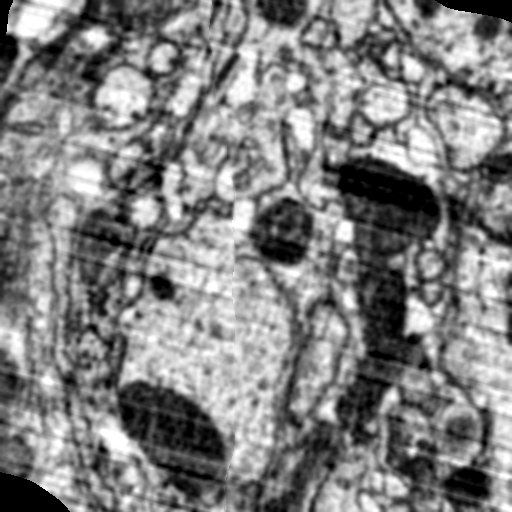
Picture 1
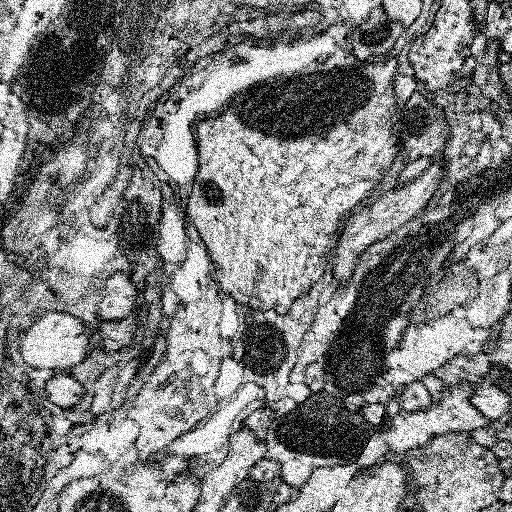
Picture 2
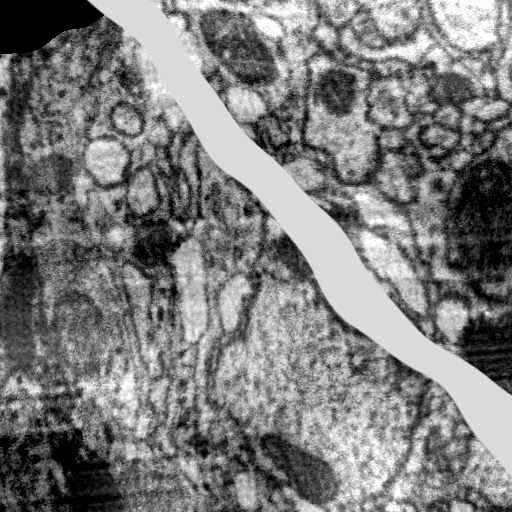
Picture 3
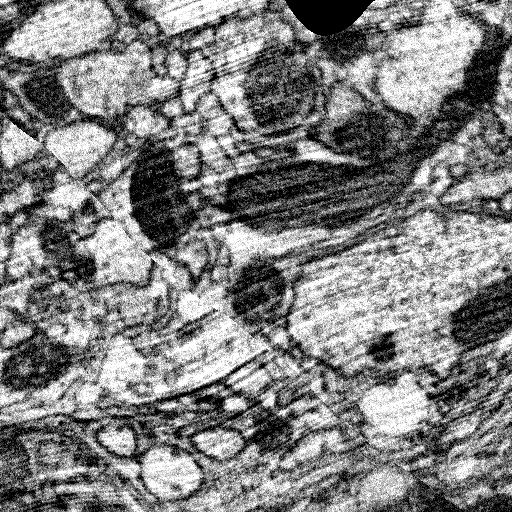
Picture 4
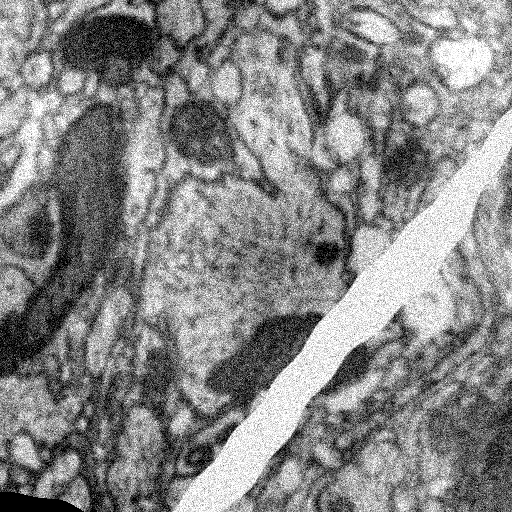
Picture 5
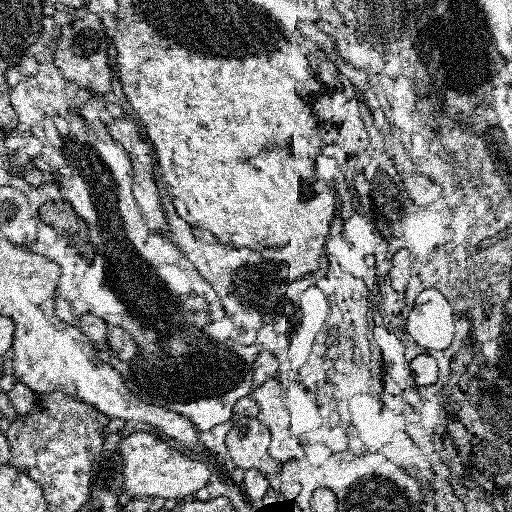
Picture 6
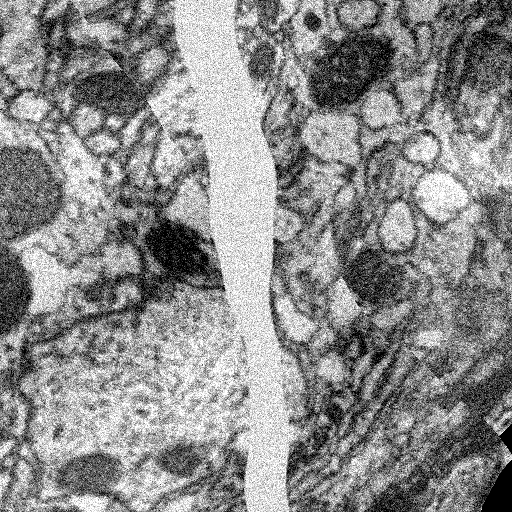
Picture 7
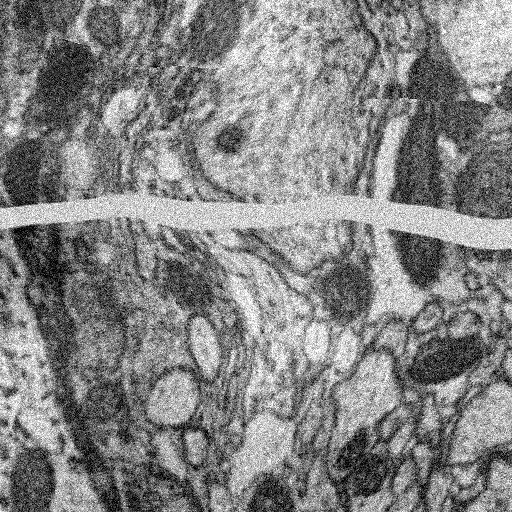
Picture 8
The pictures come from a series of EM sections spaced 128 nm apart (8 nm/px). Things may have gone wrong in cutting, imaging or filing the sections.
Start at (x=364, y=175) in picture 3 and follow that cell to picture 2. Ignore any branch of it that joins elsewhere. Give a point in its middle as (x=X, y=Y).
(x=245, y=451)

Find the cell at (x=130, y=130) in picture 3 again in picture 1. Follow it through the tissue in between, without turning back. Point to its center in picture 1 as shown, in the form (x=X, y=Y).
(x=164, y=56)

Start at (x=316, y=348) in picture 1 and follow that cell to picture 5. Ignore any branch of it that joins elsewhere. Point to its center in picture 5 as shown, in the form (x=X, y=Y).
(x=110, y=322)

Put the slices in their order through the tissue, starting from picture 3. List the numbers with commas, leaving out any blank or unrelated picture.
3, 7, 8, 4, 5, 2, 6, 1

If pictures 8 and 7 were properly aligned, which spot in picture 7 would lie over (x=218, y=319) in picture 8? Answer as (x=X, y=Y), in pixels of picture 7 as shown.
(x=369, y=252)

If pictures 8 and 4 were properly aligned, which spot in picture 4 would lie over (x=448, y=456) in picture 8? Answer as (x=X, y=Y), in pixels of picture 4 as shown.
(x=14, y=163)

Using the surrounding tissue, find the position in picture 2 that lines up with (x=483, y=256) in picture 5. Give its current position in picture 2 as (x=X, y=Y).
(x=115, y=169)

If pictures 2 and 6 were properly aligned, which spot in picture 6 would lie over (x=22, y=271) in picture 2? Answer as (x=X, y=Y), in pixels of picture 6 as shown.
(x=476, y=255)

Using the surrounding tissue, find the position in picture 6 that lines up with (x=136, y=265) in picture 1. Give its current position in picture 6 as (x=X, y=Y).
(x=341, y=194)

